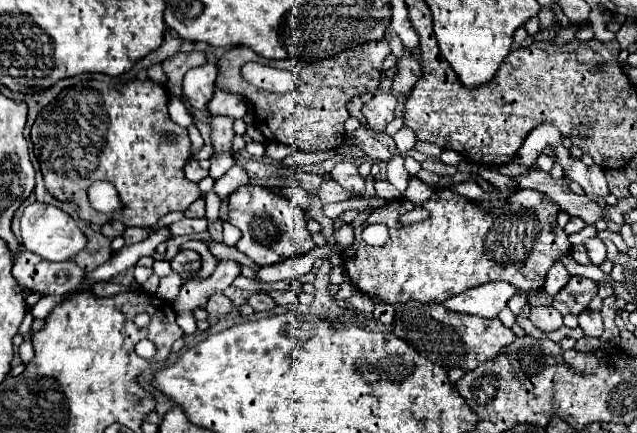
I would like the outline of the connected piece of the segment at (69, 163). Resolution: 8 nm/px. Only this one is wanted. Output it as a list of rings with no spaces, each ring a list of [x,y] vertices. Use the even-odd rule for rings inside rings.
[[[83,80],[77,89],[63,89],[53,103],[49,103],[35,119],[35,131],[31,131],[33,153],[39,161],[39,169],[45,179],[45,189],[63,203],[73,203],[79,219],[89,225],[103,225],[109,221],[121,221],[127,227],[153,227],[163,215],[173,211],[185,211],[195,199],[201,197],[197,183],[189,181],[183,173],[189,161],[191,141],[187,129],[175,125],[167,113],[167,91],[153,81],[129,81],[119,87],[109,87],[103,81]],[[165,135],[173,135],[173,141],[165,141]],[[93,181],[109,181],[119,191],[125,209],[119,213],[99,213],[87,201],[87,189]]]

